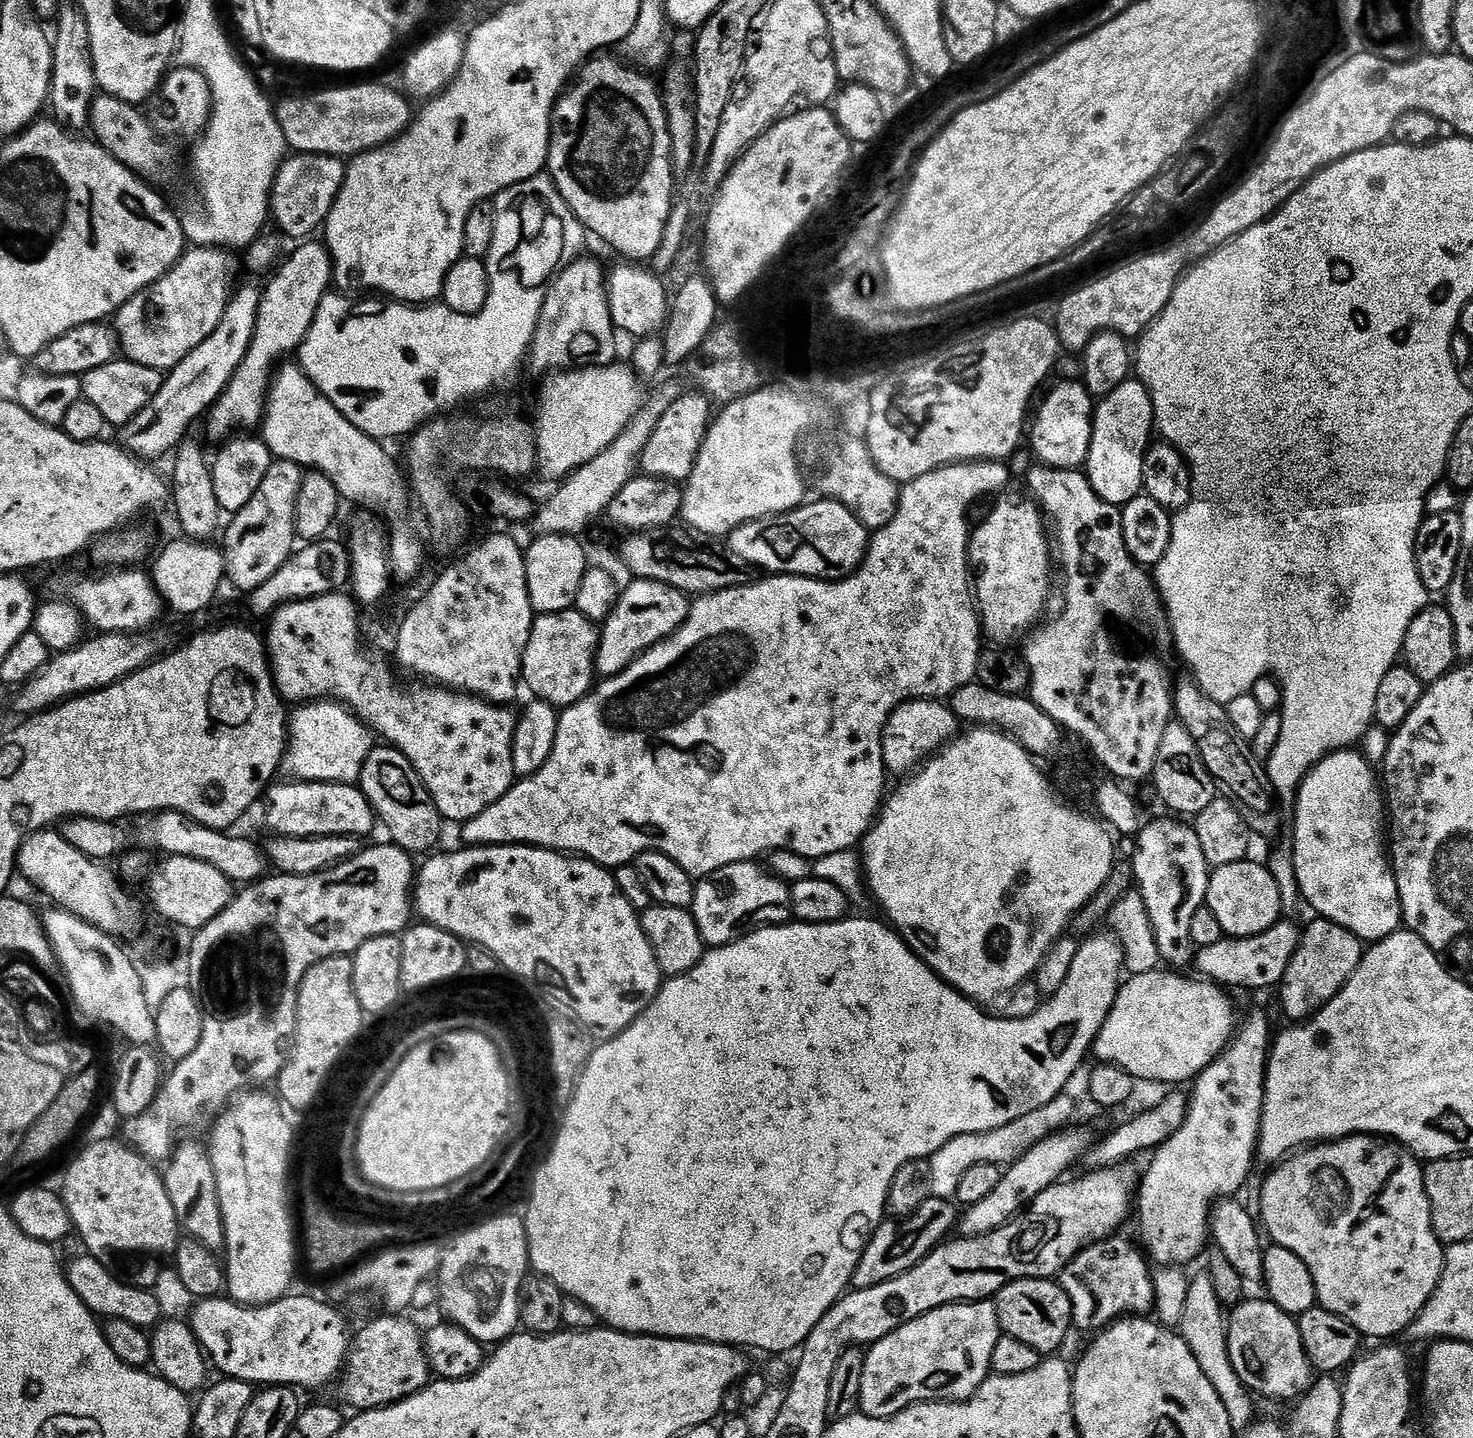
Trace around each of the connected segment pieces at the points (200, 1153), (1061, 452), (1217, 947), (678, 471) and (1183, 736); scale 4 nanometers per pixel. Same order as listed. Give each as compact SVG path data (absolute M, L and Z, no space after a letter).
M186 1140L181 1145L177 1145L168 1172L165 1171L164 1184L168 1188L168 1196L171 1199L172 1205L175 1207L177 1215L184 1215L187 1208L190 1208L192 1215L188 1220L185 1219L185 1231L197 1240L203 1241L208 1248L213 1251L219 1251L224 1246L224 1230L221 1223L220 1206L217 1202L217 1180L214 1178L213 1164L210 1162L207 1154L207 1149L203 1143L196 1143L192 1140Z
M1080 382L1060 384L1039 401L1038 408L1036 421L1030 424L1030 447L1035 459L1050 468L1083 469L1087 465L1091 448L1094 413L1092 393Z
M1285 922L1276 923L1273 928L1253 936L1234 936L1214 942L1214 946L1196 948L1194 965L1201 977L1225 989L1232 988L1272 988L1279 985L1286 974L1286 966L1294 956L1294 950L1300 941L1301 929Z
M701 391L679 393L655 427L650 442L646 444L646 450L641 456L641 469L647 475L660 476L677 482L687 481L711 425L712 408L714 406L711 399Z
M1170 722L1162 734L1162 746L1158 746L1158 758L1154 762L1150 780L1151 783L1156 783L1156 792L1160 795L1161 802L1172 811L1169 813L1184 818L1199 816L1202 810L1206 810L1206 806L1215 804L1218 800L1218 784L1208 773L1195 738L1186 726L1178 722Z

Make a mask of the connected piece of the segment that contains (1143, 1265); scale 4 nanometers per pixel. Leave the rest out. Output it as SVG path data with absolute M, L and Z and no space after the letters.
M1116 1239L1100 1240L1083 1248L1058 1277L1060 1287L1070 1298L1073 1325L1084 1332L1096 1334L1129 1314L1153 1311L1155 1286L1150 1272L1148 1274L1149 1261L1126 1241Z

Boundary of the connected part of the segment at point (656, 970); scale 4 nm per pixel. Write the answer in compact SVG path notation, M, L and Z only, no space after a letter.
M464 846L461 847L461 852L444 852L441 856L434 856L436 854L429 855L424 865L419 865L418 875L414 880L414 908L418 913L420 912L419 919L421 921L435 924L437 928L441 928L442 930L446 930L450 934L454 934L455 936L460 937L461 940L467 942L472 946L479 946L485 950L485 952L491 952L493 956L495 956L501 966L501 969L506 973L513 972L514 975L518 976L516 978L524 978L520 976L532 976L535 974L539 968L549 968L550 971L556 975L555 979L559 981L559 983L566 985L567 988L571 989L571 994L574 996L574 1004L572 1008L574 1009L575 1015L579 1017L580 1020L583 1021L585 1025L589 1029L592 1028L601 1028L602 1031L608 1032L604 1034L615 1034L618 1032L624 1031L625 1028L630 1027L630 1025L635 1022L632 1019L632 1016L641 1015L643 1012L640 1011L640 1008L644 1008L644 1002L648 1000L648 997L655 991L655 988L660 985L662 982L662 973L660 971L660 967L658 966L658 962L656 961L656 955L654 954L654 950L650 946L650 942L646 938L646 934L644 933L644 927L640 924L640 916L637 914L634 909L630 906L630 902L625 896L620 893L618 890L618 886L616 885L616 877L613 875L609 869L604 868L601 864L596 864L593 860L583 859L575 854L565 854L562 852L554 852L547 848L537 848L535 846Z

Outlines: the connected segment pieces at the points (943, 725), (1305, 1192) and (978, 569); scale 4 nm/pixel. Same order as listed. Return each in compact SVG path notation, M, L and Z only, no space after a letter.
M939 699L909 700L907 704L899 705L888 719L888 725L884 727L882 754L885 769L889 773L908 771L911 773L933 754L939 753L957 735L956 726L958 726L957 716L947 703Z
M1357 1134L1346 1136L1343 1140L1321 1142L1315 1146L1297 1150L1279 1161L1273 1168L1276 1169L1265 1178L1264 1185L1260 1188L1261 1217L1259 1216L1259 1219L1262 1221L1262 1228L1267 1239L1269 1236L1272 1239L1269 1241L1275 1247L1290 1250L1298 1254L1302 1262L1306 1262L1306 1270L1310 1270L1310 1278L1314 1280L1319 1307L1330 1310L1338 1314L1338 1318L1350 1322L1350 1326L1359 1330L1361 1337L1373 1336L1374 1339L1380 1340L1376 1342L1387 1341L1384 1340L1387 1336L1396 1336L1399 1332L1400 1335L1407 1333L1408 1327L1426 1306L1426 1302L1438 1286L1440 1276L1444 1273L1446 1251L1445 1245L1436 1237L1436 1232L1432 1229L1432 1211L1424 1185L1424 1168L1421 1161L1399 1143L1385 1142L1383 1139L1373 1138L1368 1134Z
M1008 488L997 495L992 513L973 527L968 541L968 562L974 573L974 600L978 605L978 615L985 637L997 640L997 645L1008 646L1011 640L1020 636L1020 627L1028 624L1032 616L1020 608L1020 596L1040 596L1048 584L1048 548L1044 545L1044 528L1040 525L1042 512L1027 495L1019 496L1014 488Z

